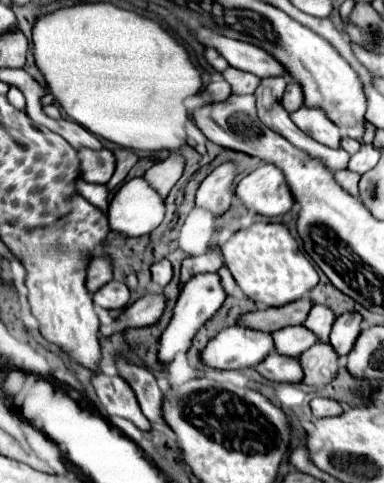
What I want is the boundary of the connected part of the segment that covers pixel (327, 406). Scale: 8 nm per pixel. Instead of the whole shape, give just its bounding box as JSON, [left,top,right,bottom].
[312,396,342,418]

